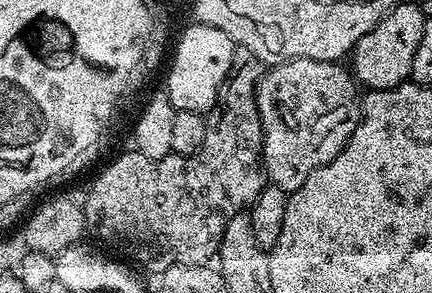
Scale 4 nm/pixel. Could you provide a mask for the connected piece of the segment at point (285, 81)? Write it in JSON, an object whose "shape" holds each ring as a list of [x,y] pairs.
{"shape":[[[297,58],[264,71],[255,97],[263,127],[263,170],[270,183],[288,194],[295,192],[312,170],[341,154],[361,119],[361,100],[355,88],[352,73],[330,60]]]}

